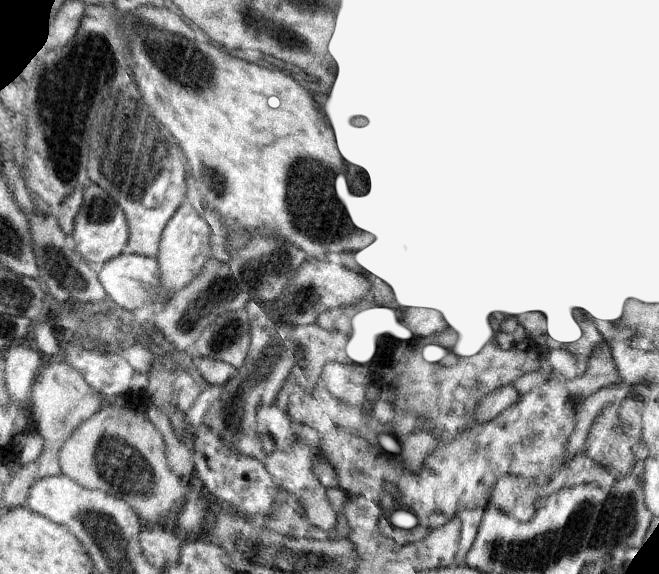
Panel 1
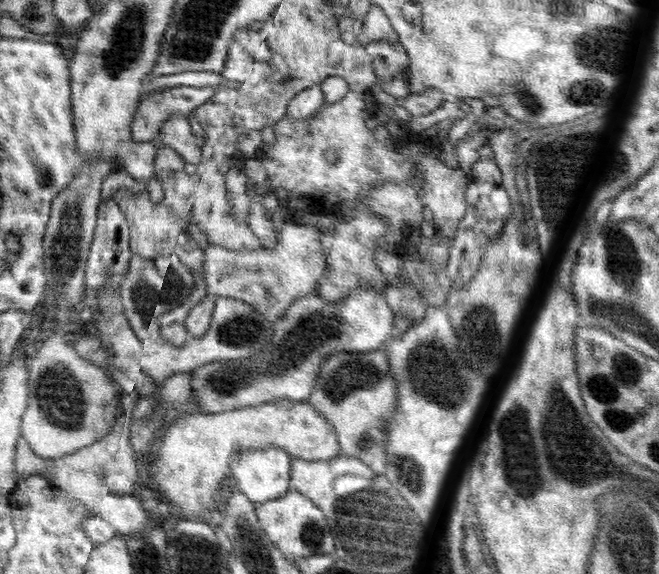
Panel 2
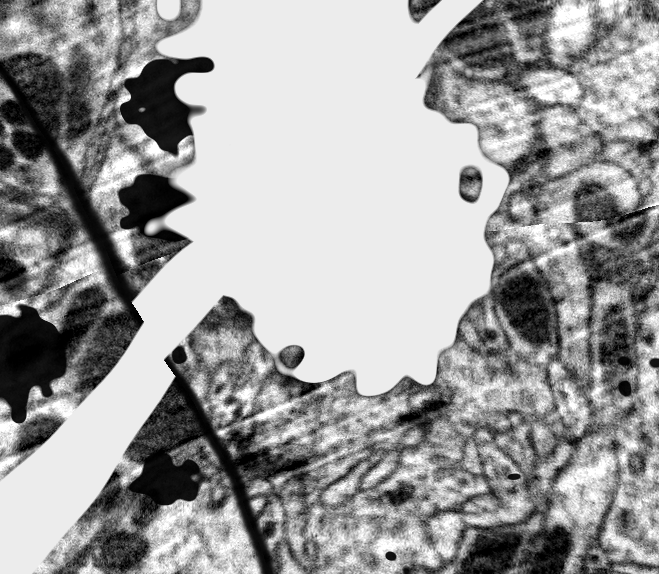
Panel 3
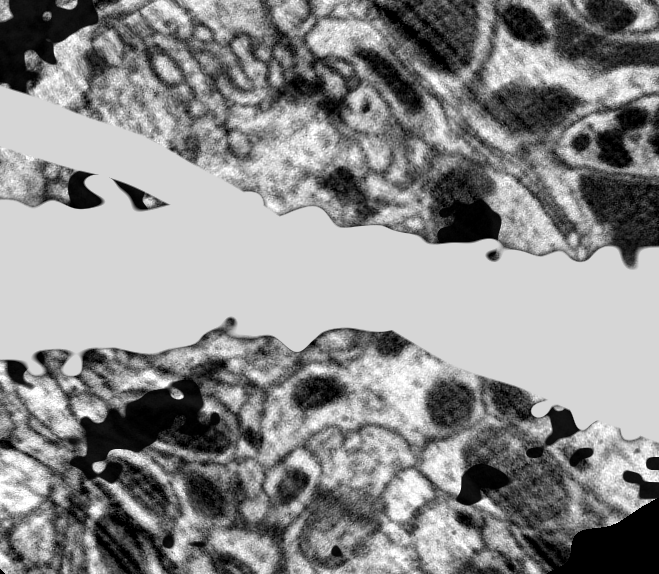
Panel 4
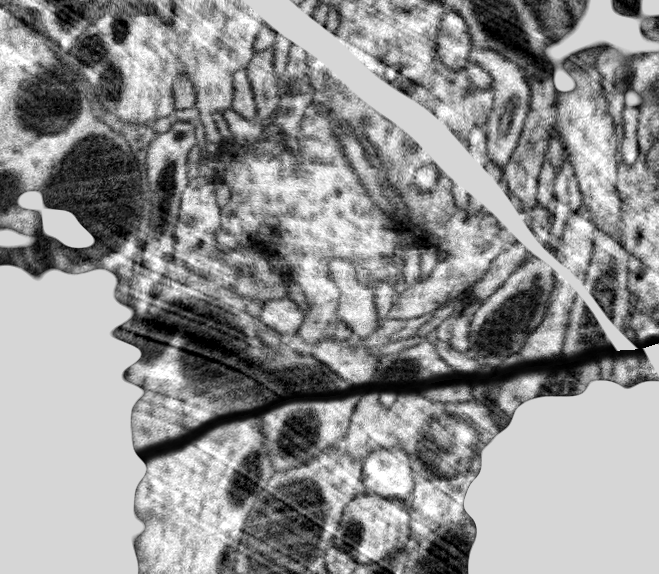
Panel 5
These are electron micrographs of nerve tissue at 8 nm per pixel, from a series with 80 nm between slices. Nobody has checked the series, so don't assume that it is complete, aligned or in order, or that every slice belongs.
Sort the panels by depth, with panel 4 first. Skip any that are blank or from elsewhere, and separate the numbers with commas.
4, 5, 3, 2, 1

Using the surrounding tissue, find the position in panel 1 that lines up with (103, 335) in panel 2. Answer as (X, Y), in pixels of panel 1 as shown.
(189, 456)

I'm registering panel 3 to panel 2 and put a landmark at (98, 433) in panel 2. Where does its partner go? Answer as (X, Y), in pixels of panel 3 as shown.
(565, 185)

